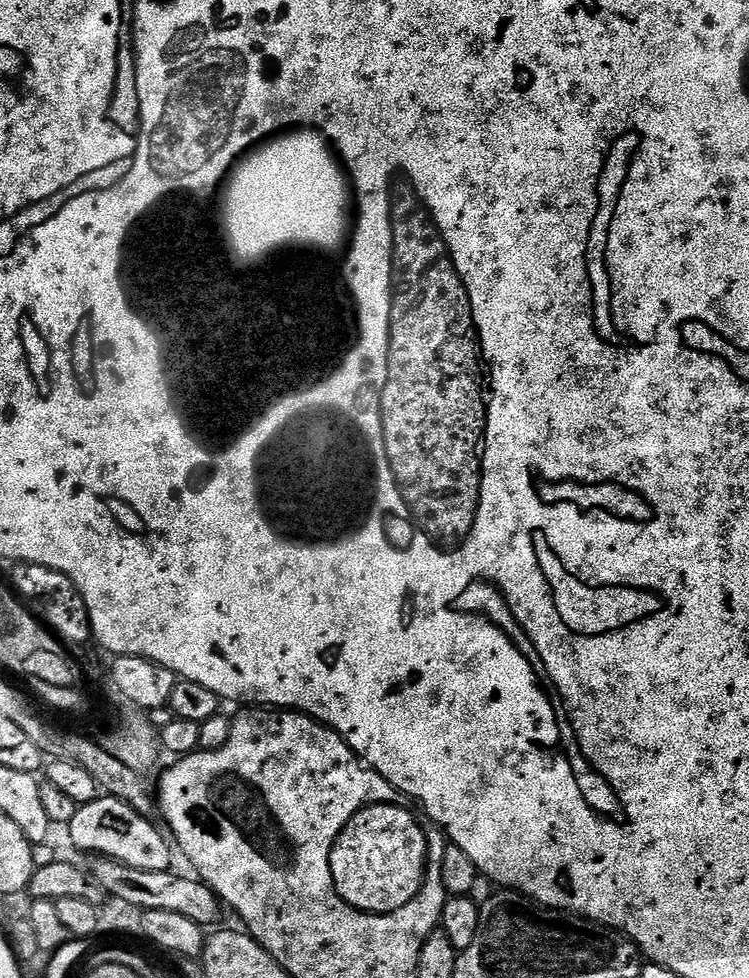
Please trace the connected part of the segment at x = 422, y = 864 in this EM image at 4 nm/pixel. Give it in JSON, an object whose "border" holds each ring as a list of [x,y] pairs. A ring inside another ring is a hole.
{"border":[[[380,800],[360,808],[341,830],[331,850],[331,876],[349,906],[384,915],[400,910],[417,896],[429,859],[428,840],[415,816],[402,806]]]}

